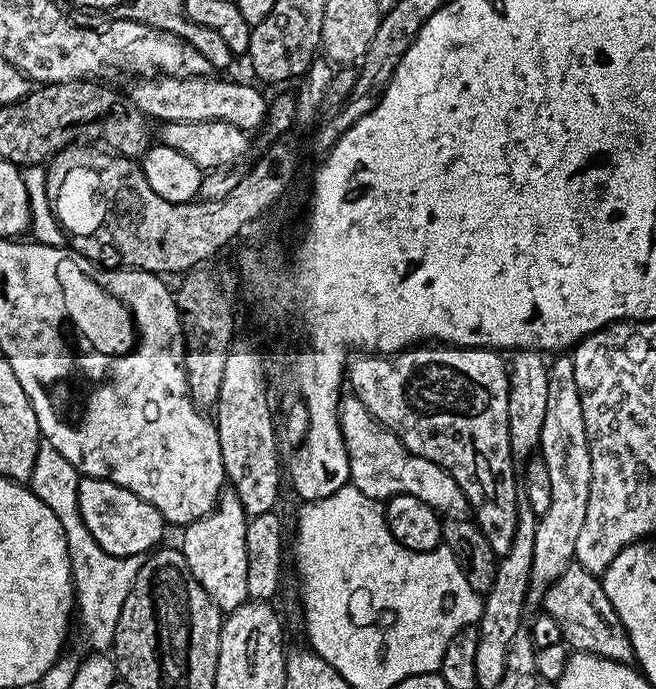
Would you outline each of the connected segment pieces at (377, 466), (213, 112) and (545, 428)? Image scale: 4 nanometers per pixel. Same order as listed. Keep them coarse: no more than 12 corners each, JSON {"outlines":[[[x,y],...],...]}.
{"outlines":[[[358,397],[340,402],[349,481],[369,501],[414,494],[469,511],[452,475],[408,452]],[[206,76],[140,78],[133,102],[156,122],[221,120],[255,133],[269,97]],[[571,355],[548,364],[530,596],[576,559],[590,506],[590,446]]]}

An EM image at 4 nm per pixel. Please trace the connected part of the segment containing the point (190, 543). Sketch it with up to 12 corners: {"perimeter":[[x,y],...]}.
{"perimeter":[[225,490],[183,525],[190,574],[227,614],[249,603],[250,517]]}

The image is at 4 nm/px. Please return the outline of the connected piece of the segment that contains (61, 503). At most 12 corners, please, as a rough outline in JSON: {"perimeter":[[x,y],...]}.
{"perimeter":[[41,443],[30,487],[62,522],[78,620],[111,649],[144,556],[106,554],[78,510],[81,475]]}

